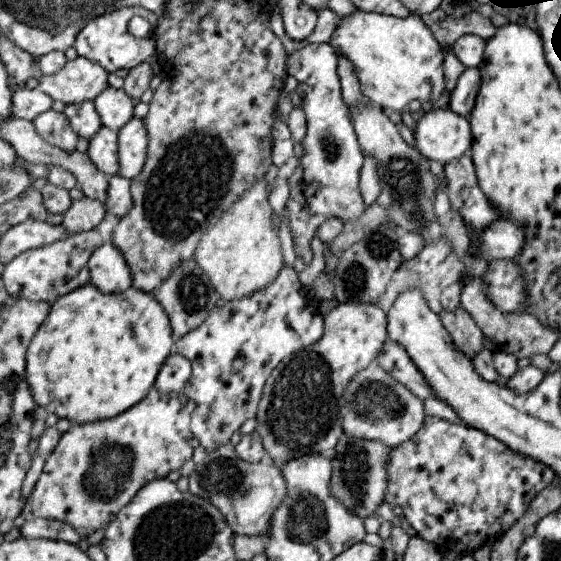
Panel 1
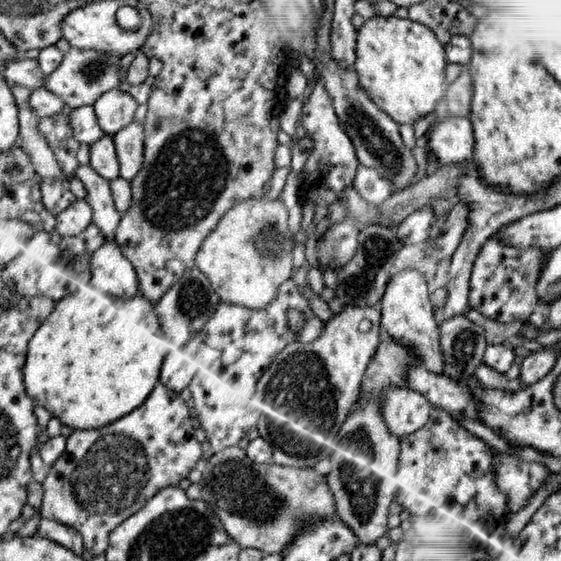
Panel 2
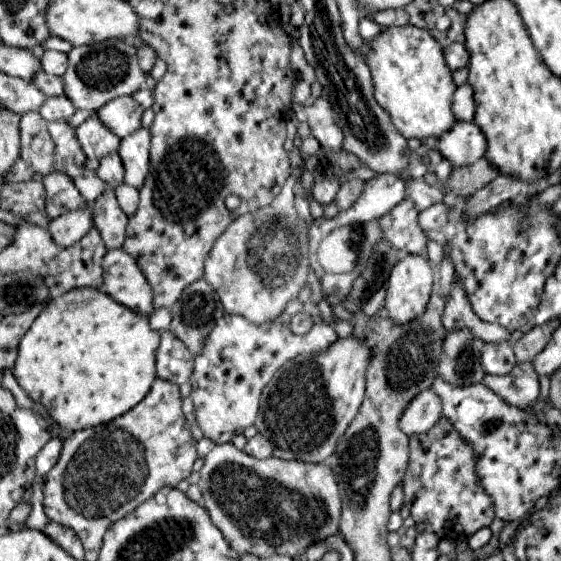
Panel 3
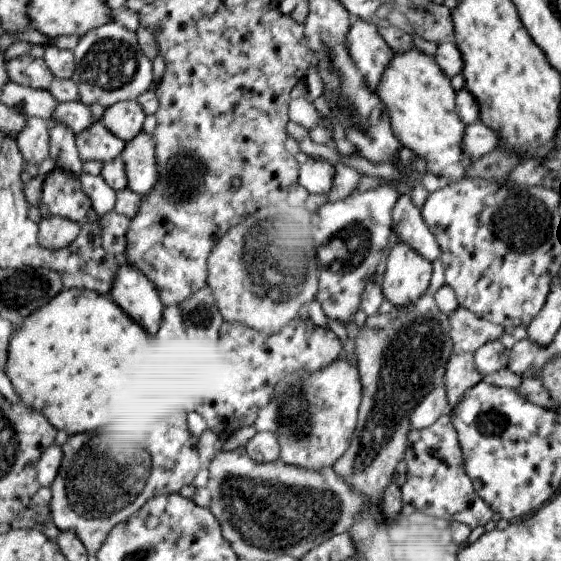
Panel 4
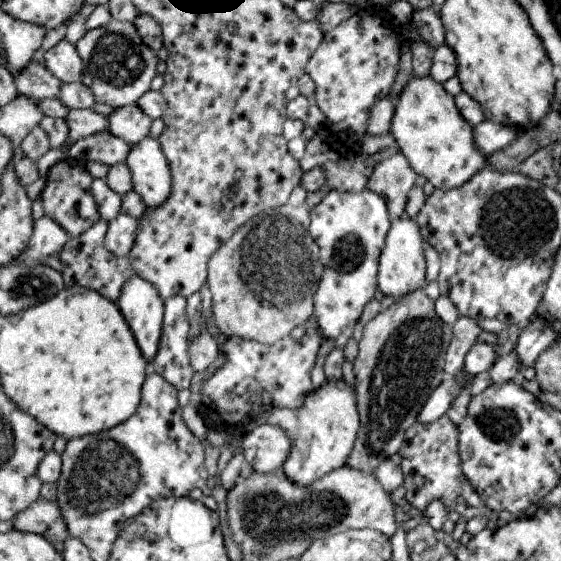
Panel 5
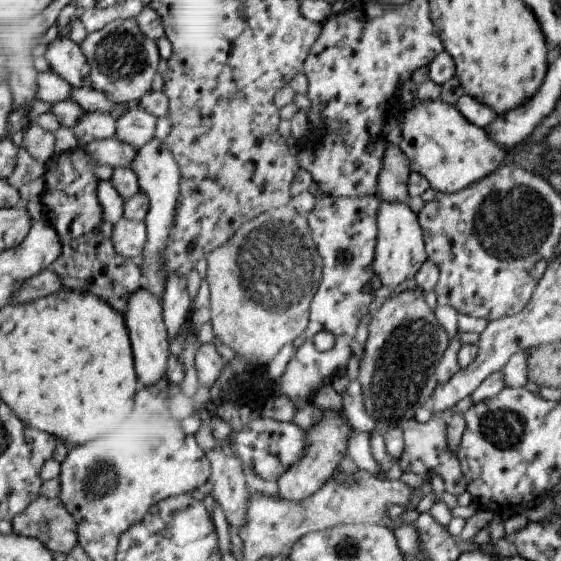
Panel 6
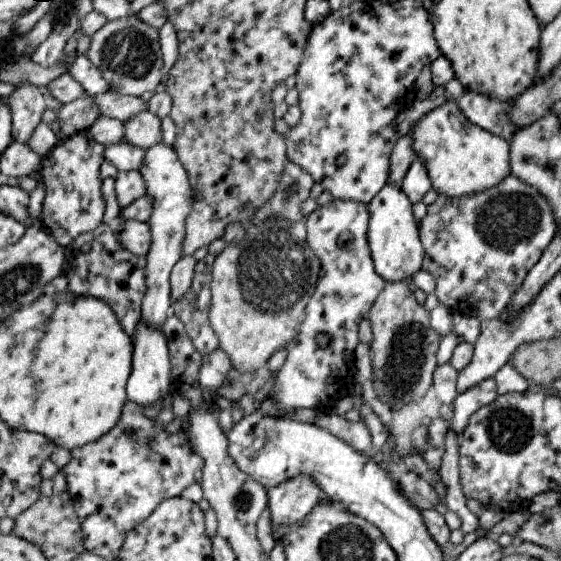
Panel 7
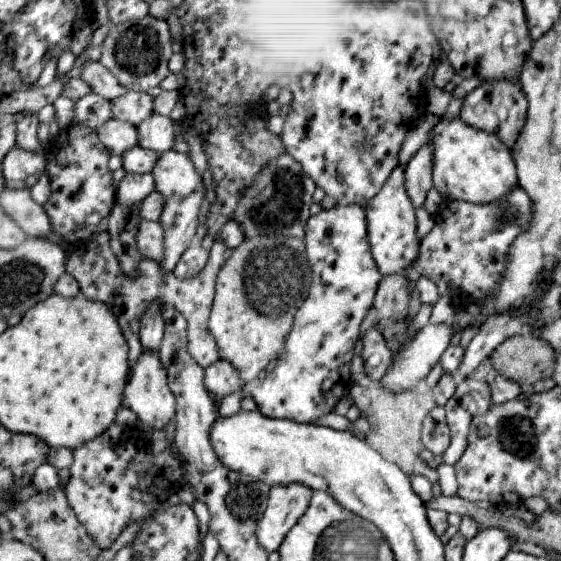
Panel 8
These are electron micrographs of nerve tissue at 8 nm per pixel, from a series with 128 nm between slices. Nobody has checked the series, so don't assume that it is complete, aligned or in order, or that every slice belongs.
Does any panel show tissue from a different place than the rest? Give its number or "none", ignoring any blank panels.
none

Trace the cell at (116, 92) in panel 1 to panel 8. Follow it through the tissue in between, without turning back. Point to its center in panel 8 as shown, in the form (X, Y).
(157, 133)

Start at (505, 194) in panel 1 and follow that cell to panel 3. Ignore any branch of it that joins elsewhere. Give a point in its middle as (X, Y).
(523, 108)

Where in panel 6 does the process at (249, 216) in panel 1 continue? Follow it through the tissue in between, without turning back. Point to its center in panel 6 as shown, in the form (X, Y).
(263, 282)

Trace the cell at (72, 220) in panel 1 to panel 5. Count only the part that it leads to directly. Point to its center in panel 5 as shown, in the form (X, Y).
(50, 237)

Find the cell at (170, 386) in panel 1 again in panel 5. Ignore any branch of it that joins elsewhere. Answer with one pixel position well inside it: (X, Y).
(174, 362)

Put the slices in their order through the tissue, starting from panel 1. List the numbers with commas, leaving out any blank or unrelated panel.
1, 2, 3, 4, 5, 6, 7, 8

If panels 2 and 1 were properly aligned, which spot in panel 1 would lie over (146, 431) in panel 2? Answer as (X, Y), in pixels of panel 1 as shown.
(142, 429)

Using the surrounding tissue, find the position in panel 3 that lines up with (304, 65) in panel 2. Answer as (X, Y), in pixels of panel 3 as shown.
(308, 67)

